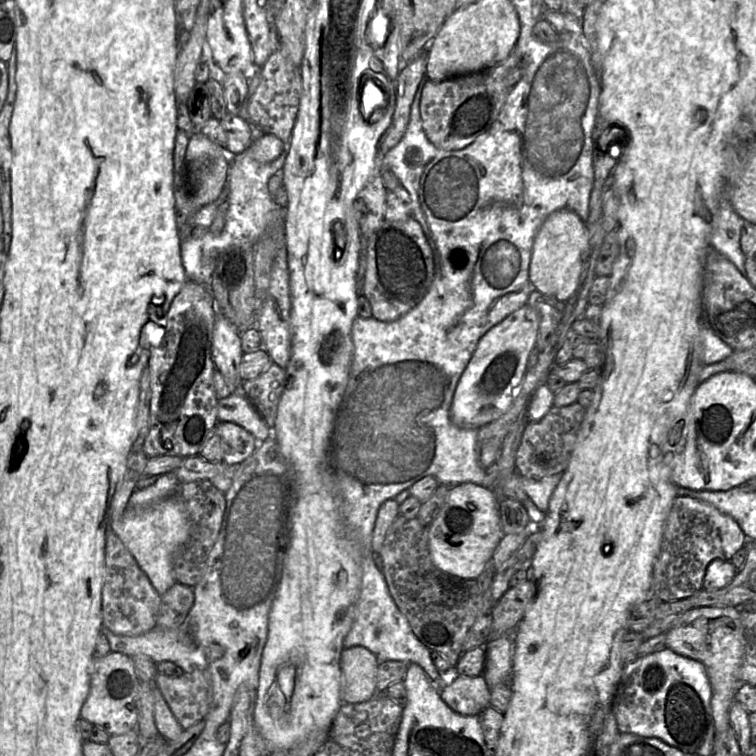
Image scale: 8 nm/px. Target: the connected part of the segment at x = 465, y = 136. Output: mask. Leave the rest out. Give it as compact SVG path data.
M511 54L501 63L480 72L440 82L428 80L421 93L420 115L428 140L442 150L459 150L486 132L497 119L505 101L522 77L522 58Z

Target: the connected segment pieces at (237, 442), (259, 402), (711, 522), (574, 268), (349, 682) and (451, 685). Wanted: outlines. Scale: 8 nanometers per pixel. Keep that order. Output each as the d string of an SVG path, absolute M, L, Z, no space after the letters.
M218 422L214 431L221 439L223 461L229 465L244 462L259 444L250 432L232 422Z
M272 362L257 378L243 382L241 392L247 396L271 430L275 425L285 384L286 370Z
M676 496L669 510L660 550L655 559L652 571L651 591L659 601L672 602L688 598L702 589L705 571L715 559L730 560L746 543L747 537L730 516L722 513L714 506L687 496Z
M572 210L552 212L539 228L533 243L529 280L534 290L566 302L576 291L590 236L582 219Z
M344 648L341 654L343 703L361 703L376 695L379 660L367 648Z
M454 673L440 696L454 712L463 716L480 715L490 705L490 689L483 675L467 677Z

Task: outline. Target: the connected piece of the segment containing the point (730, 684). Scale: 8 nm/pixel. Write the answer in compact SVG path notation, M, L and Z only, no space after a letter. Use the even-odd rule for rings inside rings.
M696 607L686 611L665 633L665 646L675 653L701 662L711 685L711 710L717 734L730 727L729 708L742 685L739 678L745 650L740 608Z

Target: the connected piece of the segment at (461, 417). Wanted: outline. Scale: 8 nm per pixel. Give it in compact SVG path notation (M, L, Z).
M525 304L479 339L454 392L451 418L455 424L479 429L504 415L522 385L529 353L536 347L537 334L538 315Z

